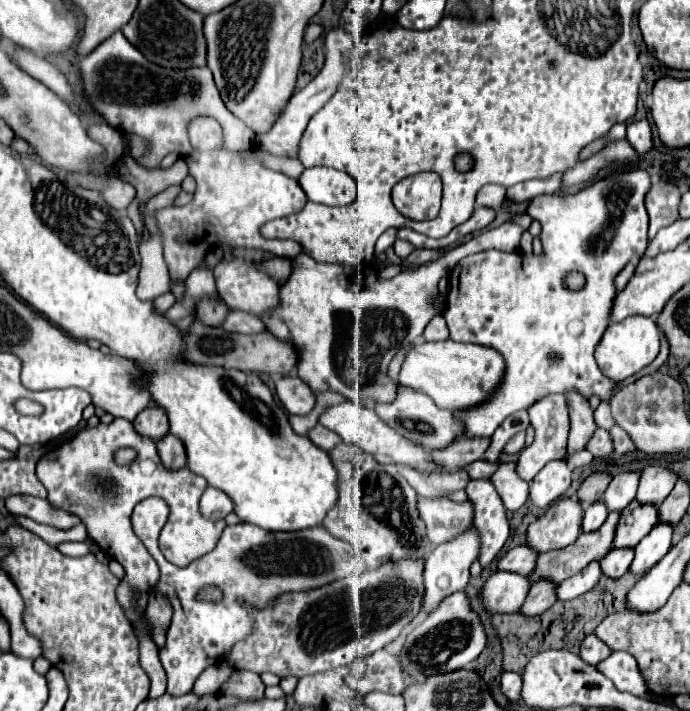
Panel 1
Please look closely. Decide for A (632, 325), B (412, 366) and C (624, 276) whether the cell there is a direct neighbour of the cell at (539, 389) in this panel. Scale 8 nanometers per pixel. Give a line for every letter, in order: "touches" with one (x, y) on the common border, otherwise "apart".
A: touches (595, 359)
B: touches (502, 374)
C: touches (619, 272)

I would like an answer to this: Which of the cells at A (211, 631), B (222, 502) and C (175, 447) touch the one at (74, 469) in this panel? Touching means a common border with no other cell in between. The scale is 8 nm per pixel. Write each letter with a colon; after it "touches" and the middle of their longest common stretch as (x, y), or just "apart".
A: touches (158, 539)
B: touches (202, 511)
C: touches (163, 463)

